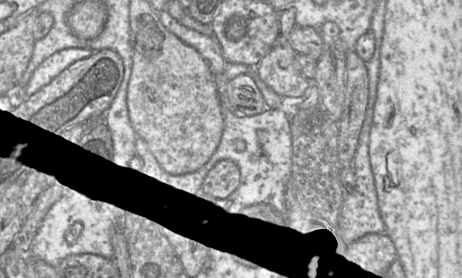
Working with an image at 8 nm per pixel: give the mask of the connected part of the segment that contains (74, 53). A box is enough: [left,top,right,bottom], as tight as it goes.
[26,48,100,97]

